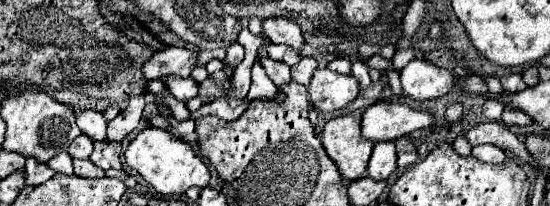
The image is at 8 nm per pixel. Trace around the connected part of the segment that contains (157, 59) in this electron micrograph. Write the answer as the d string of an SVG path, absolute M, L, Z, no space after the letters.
M166 46L164 50L158 50L158 54L154 54L142 68L142 74L146 80L154 80L154 78L166 78L170 74L180 76L180 78L188 78L190 72L196 66L206 66L208 60L217 58L224 61L226 50L218 49L208 50L190 50L190 48L172 48Z

